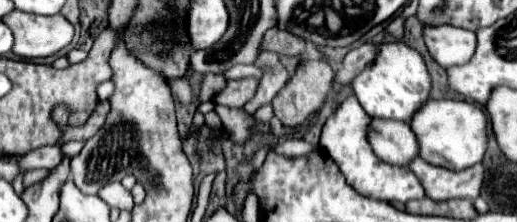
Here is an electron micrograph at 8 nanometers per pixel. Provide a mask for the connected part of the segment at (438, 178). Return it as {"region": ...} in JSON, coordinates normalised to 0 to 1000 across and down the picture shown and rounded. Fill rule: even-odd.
{"region":[[[807,712],[803,730],[795,730],[795,766],[814,811],[822,874],[830,874],[830,892],[841,910],[876,892],[919,901],[930,874],[930,829],[938,802],[938,766],[930,739],[911,748],[911,766],[880,775]]]}

